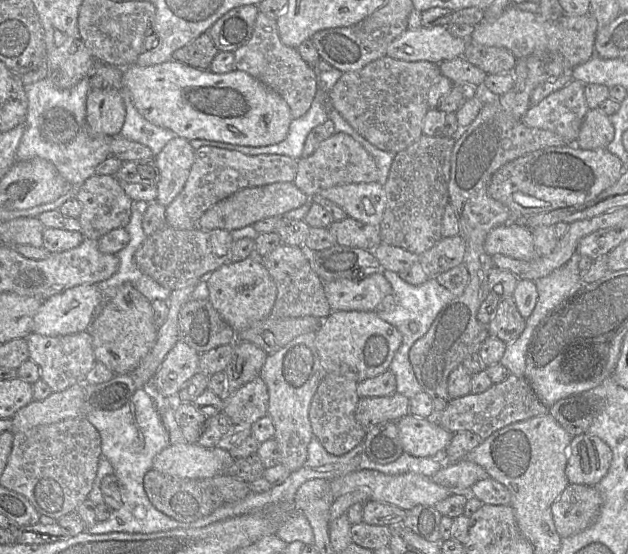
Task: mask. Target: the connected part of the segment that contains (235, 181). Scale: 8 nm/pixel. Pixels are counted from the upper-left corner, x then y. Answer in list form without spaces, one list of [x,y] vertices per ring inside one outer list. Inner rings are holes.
[[[214,146],[200,147],[195,150],[195,159],[183,190],[166,207],[167,226],[178,230],[196,228],[204,213],[219,201],[244,188],[294,182],[297,169],[298,160],[287,155],[245,155]]]

